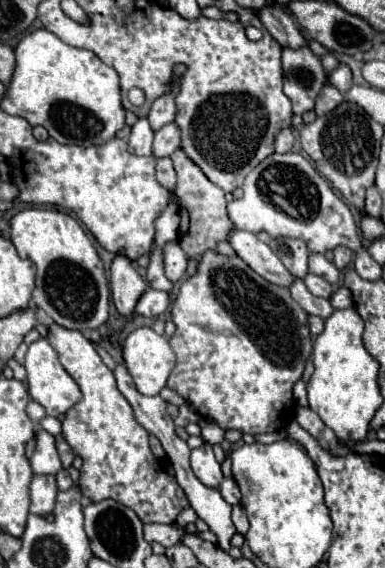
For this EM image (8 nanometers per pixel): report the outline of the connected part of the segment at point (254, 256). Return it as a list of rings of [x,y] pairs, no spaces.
[[[231,231],[229,239],[231,247],[237,251],[237,255],[261,277],[265,277],[269,283],[289,287],[293,285],[295,277],[285,269],[285,265],[279,261],[279,257],[269,249],[267,243],[259,241],[249,231]]]

